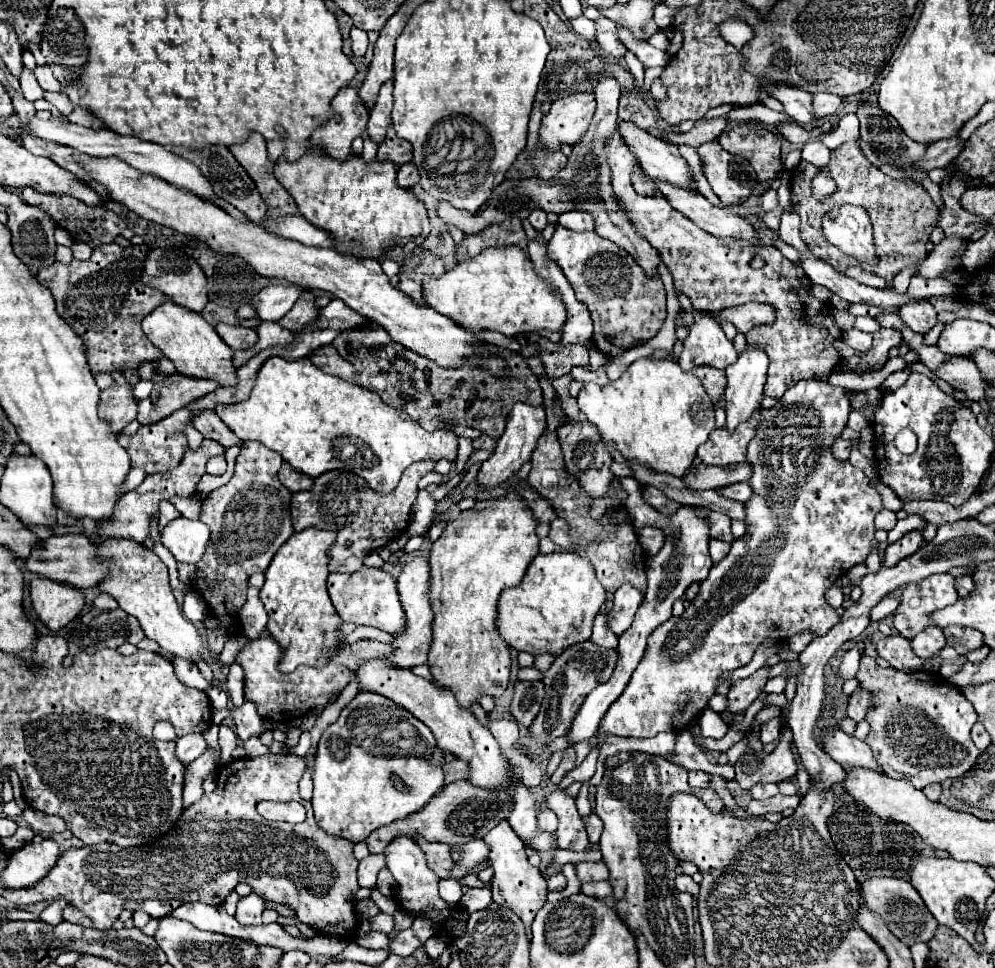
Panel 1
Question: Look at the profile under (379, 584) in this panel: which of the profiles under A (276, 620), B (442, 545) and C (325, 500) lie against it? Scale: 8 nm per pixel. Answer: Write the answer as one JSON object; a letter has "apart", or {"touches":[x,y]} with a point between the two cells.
{"A":{"touches":[331,600]},"B":"apart","C":{"touches":[346,572]}}

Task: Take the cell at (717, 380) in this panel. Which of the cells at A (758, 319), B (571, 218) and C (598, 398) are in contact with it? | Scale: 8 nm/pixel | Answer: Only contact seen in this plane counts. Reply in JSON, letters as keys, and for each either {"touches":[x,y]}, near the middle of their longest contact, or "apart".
{"A":"apart","B":"apart","C":{"touches":[704,388]}}

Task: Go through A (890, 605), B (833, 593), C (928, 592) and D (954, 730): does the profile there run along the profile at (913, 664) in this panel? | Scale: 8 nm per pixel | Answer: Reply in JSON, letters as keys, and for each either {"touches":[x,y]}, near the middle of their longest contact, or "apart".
{"A":"apart","B":"apart","C":{"touches":[902,635]},"D":{"touches":[905,671]}}

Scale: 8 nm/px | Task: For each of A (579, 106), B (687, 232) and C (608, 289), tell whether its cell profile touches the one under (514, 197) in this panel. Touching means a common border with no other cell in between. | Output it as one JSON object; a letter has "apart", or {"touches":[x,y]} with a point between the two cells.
{"A":{"touches":[590,121]},"B":{"touches":[619,204]},"C":{"touches":[626,251]}}

